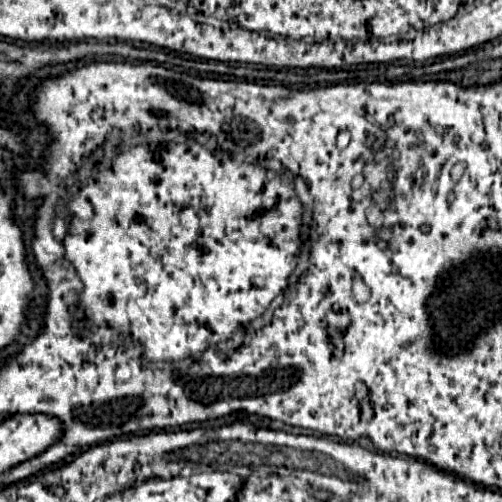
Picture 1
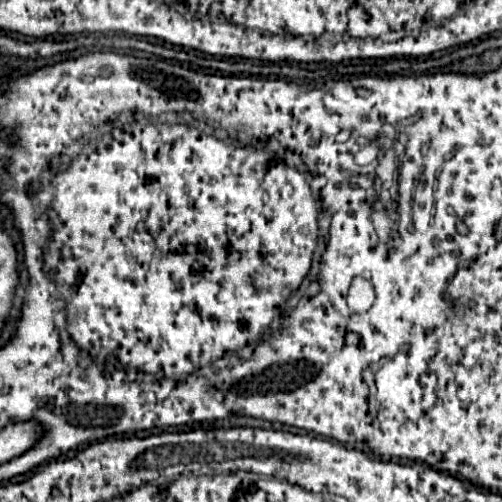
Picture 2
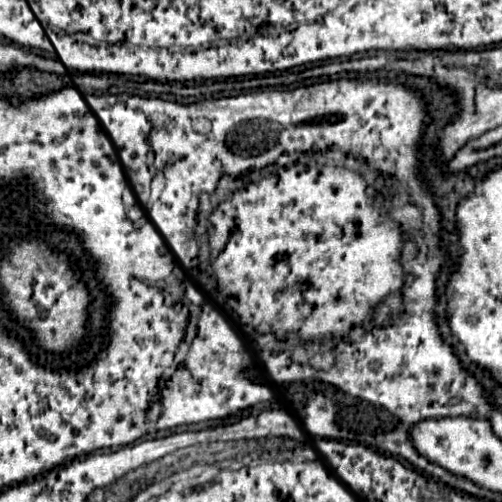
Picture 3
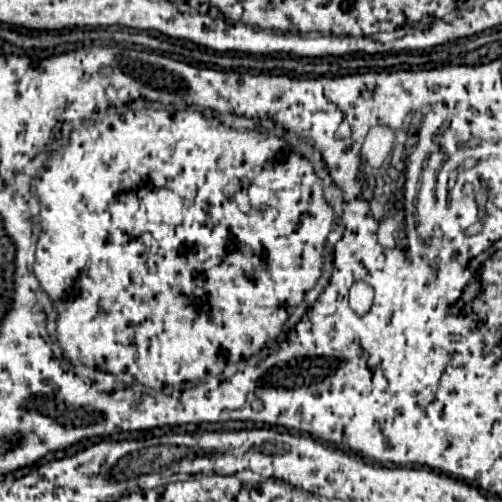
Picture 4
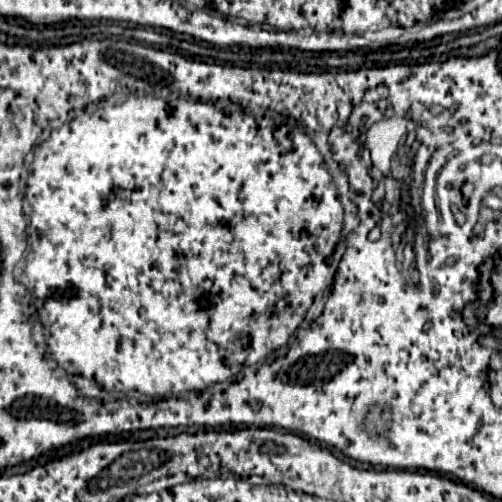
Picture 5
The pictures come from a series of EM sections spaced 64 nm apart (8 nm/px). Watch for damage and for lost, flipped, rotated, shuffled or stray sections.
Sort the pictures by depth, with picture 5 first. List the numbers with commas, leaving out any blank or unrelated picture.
5, 4, 2, 1, 3

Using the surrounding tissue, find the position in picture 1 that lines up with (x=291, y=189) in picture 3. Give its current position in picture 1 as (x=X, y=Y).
(x=201, y=183)

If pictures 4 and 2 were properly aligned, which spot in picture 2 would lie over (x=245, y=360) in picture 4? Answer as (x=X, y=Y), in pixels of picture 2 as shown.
(x=245, y=360)

